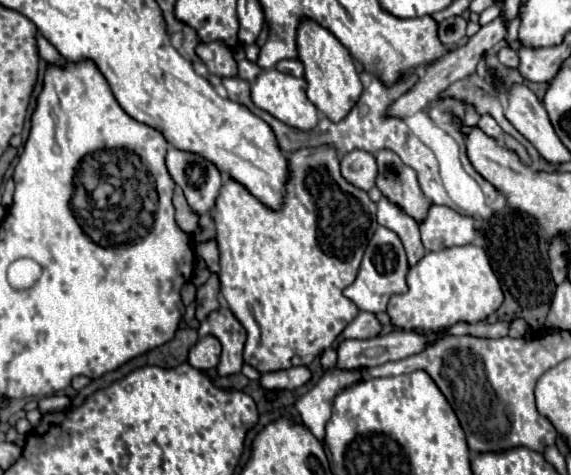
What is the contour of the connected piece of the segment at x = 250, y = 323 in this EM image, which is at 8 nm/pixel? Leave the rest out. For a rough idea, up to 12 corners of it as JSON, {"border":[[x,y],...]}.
{"border":[[333,148],[285,206],[215,206],[221,294],[257,372],[309,366],[357,316],[377,230]]}

